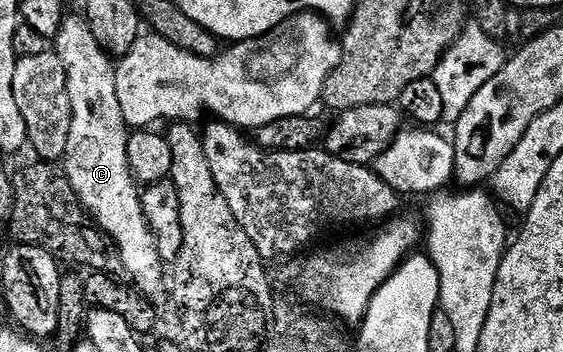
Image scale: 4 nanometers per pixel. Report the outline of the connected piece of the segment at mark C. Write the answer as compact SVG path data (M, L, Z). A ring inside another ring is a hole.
M65 16L58 35L54 38L54 52L61 57L65 65L66 87L68 88L70 119L69 138L62 158L62 168L70 187L78 195L82 207L90 214L92 220L106 234L120 253L120 264L123 272L128 272L131 284L139 289L145 297L156 299L160 292L166 289L166 265L160 259L160 244L148 226L146 201L132 178L128 162L128 134L130 127L124 121L122 106L118 103L118 87L116 86L116 65L113 58L105 53L103 47L94 39L94 31L90 31L87 20L83 16Z

